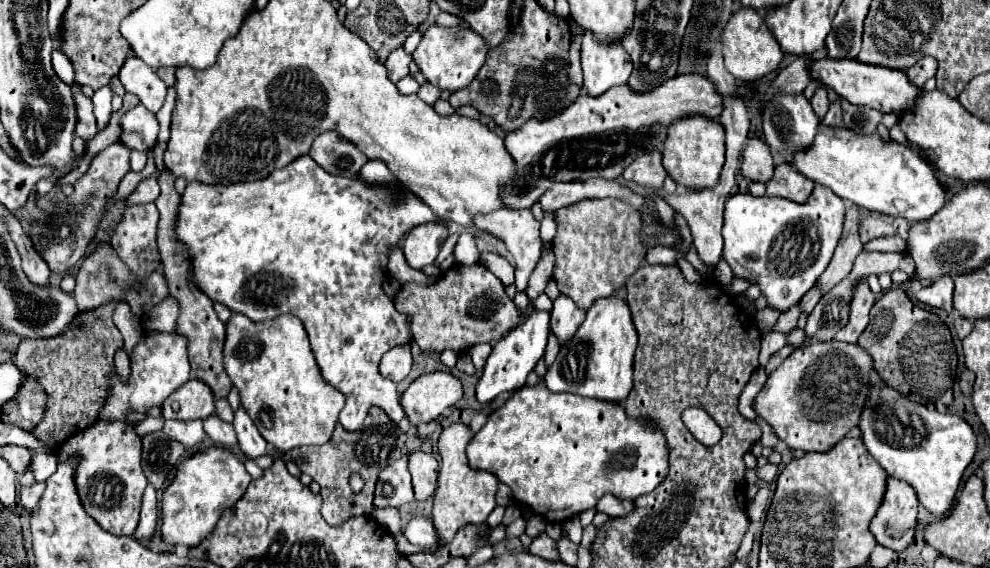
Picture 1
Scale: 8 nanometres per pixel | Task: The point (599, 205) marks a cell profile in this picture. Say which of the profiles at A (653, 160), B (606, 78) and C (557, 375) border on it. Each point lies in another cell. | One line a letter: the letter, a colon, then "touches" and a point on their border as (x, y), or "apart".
A: apart
B: apart
C: touches (598, 299)

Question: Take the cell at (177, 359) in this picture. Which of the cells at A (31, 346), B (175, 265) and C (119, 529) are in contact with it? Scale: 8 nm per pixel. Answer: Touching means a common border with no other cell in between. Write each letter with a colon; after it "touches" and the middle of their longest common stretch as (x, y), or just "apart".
A: touches (108, 395)
B: touches (187, 351)
C: touches (112, 418)

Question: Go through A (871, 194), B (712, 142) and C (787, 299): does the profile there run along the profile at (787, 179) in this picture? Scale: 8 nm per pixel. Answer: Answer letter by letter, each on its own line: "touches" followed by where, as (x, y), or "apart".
A: touches (803, 174)
B: apart
C: touches (791, 199)

